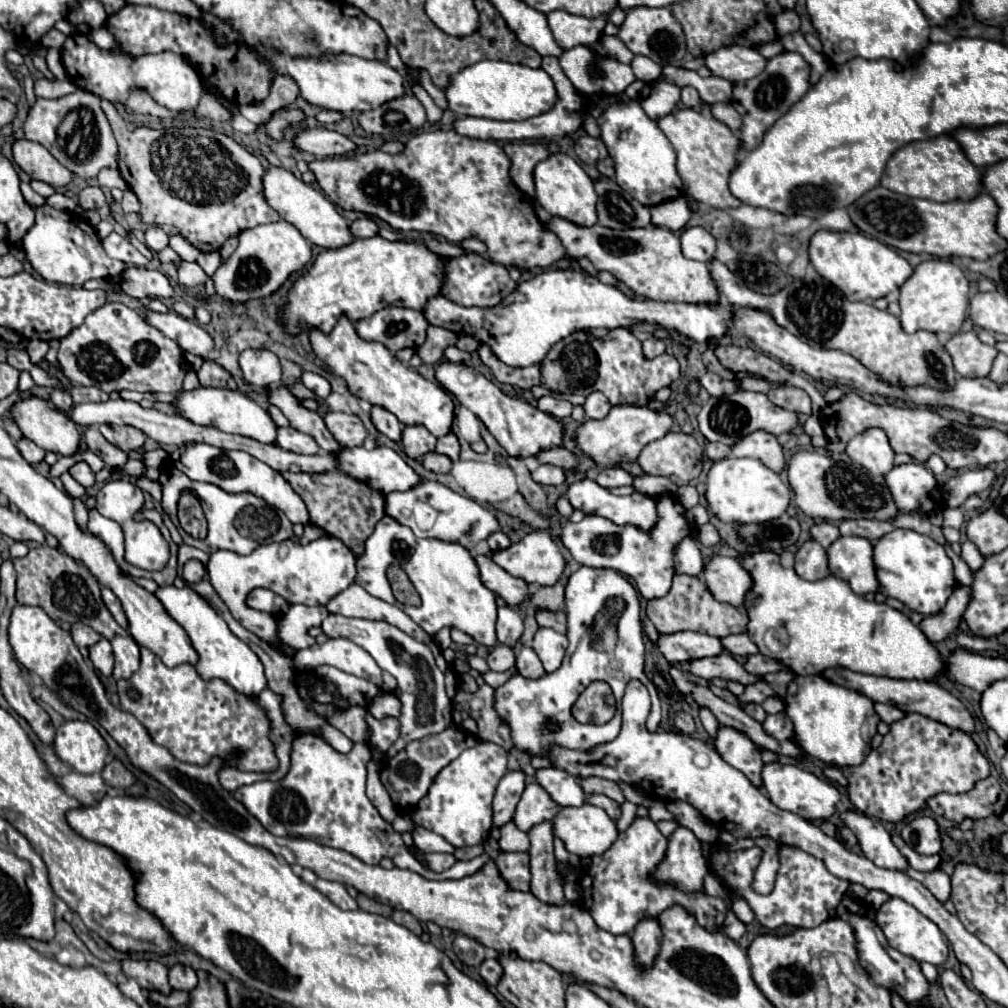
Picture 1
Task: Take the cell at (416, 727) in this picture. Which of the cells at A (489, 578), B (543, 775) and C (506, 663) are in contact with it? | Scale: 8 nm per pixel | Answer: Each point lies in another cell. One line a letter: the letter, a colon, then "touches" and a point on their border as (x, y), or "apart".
A: apart
B: apart
C: apart

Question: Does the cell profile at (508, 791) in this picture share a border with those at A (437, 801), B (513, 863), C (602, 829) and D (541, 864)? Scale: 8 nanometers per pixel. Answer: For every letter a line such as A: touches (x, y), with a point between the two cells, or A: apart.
A: touches (493, 798)
B: apart
C: apart
D: apart

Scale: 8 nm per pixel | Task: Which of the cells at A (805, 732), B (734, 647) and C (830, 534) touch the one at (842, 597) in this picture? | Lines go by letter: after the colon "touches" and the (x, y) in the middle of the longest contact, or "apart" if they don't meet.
A: touches (808, 675)
B: touches (753, 642)
C: apart

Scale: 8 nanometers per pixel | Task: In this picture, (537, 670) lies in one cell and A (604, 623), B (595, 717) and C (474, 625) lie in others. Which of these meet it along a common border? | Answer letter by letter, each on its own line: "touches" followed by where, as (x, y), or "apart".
A: touches (531, 678)
B: apart
C: apart

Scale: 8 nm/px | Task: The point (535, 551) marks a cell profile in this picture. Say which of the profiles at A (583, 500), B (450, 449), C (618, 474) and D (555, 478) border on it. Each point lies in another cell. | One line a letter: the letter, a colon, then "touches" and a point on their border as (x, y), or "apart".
A: apart
B: apart
C: apart
D: apart

